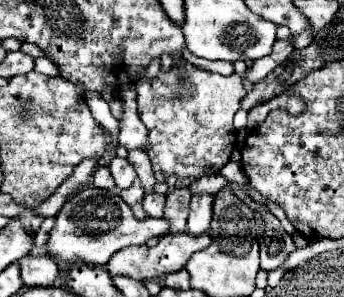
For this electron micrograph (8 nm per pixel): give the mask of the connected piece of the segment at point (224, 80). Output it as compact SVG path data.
M179 58L169 72L161 70L155 78L141 74L135 80L135 90L139 116L149 130L145 152L151 158L157 182L165 182L171 174L179 178L211 176L229 162L237 140L233 116L247 94L239 74L213 74Z

